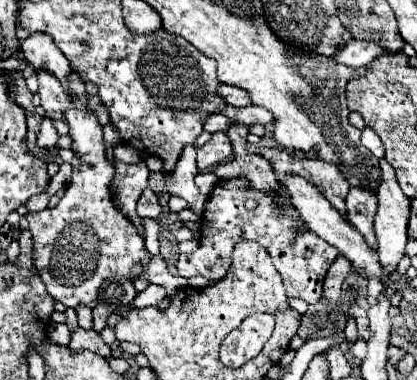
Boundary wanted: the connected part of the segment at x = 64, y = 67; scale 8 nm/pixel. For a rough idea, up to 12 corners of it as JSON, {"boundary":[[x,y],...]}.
{"boundary":[[46,33],[22,41],[34,69],[54,73],[68,87],[68,59]]}

